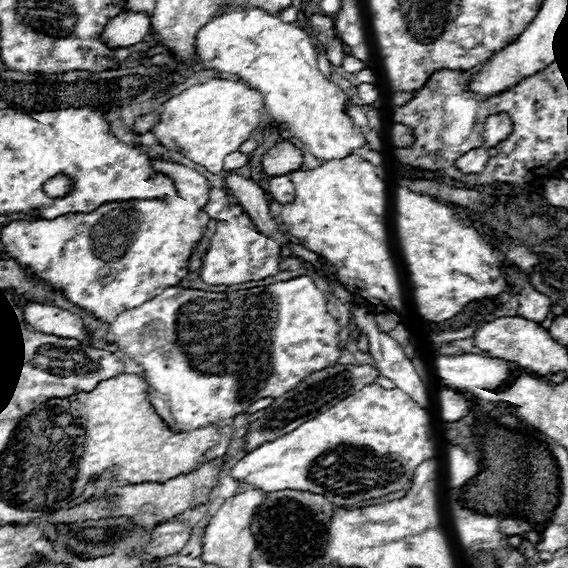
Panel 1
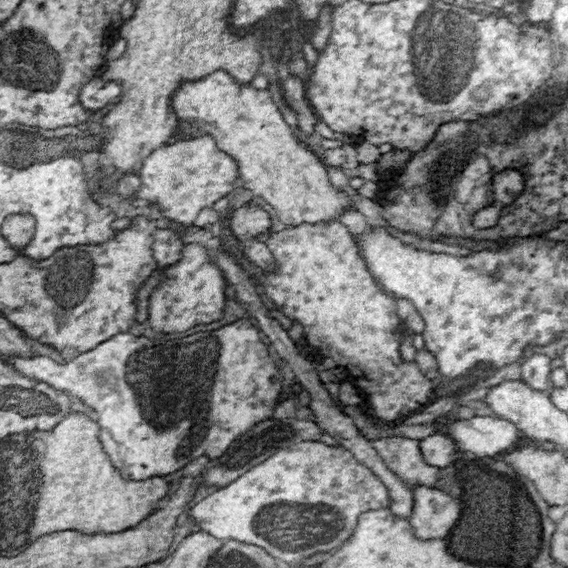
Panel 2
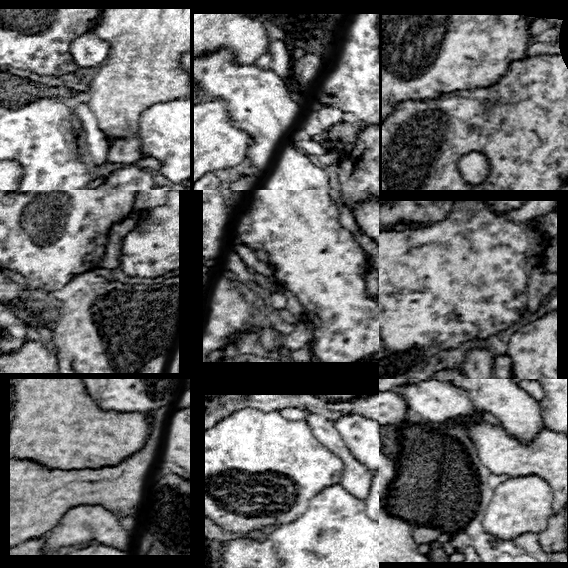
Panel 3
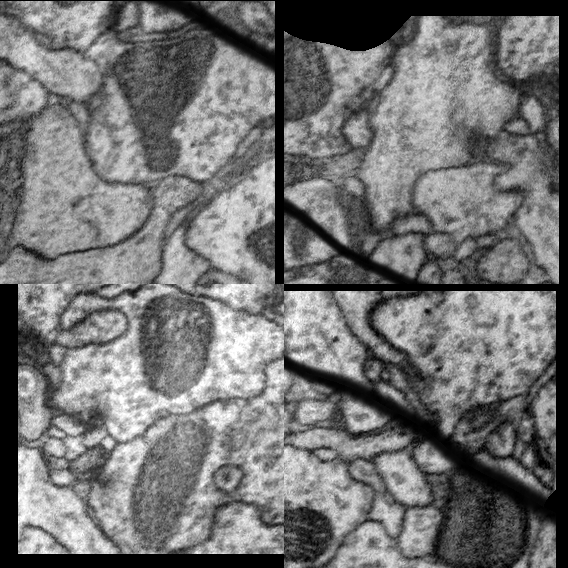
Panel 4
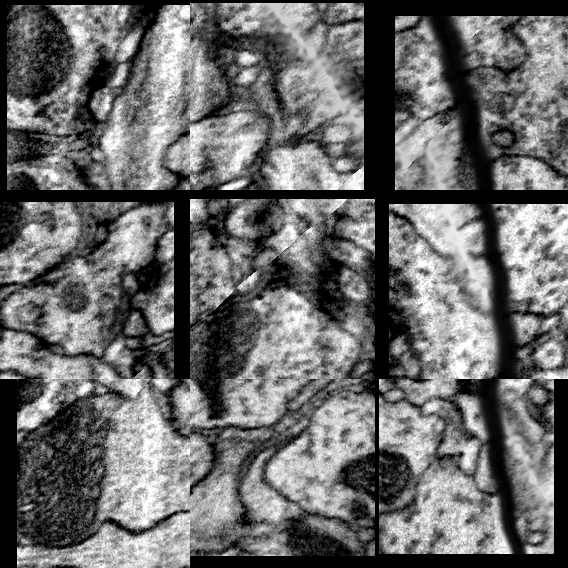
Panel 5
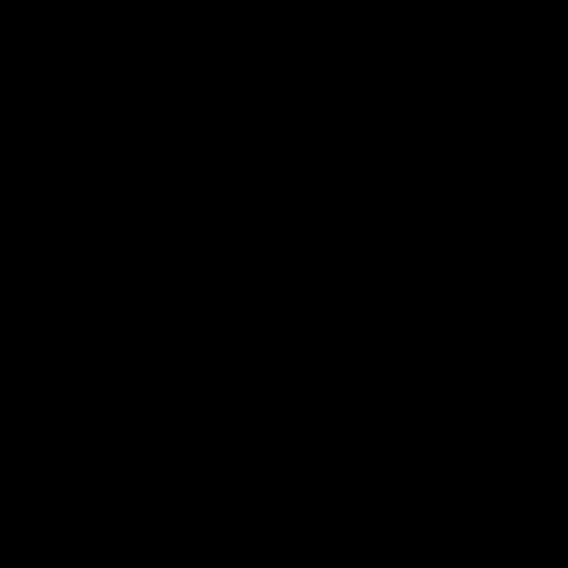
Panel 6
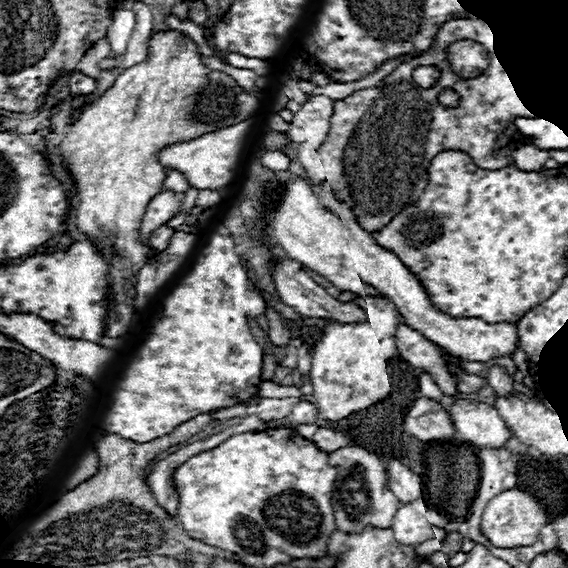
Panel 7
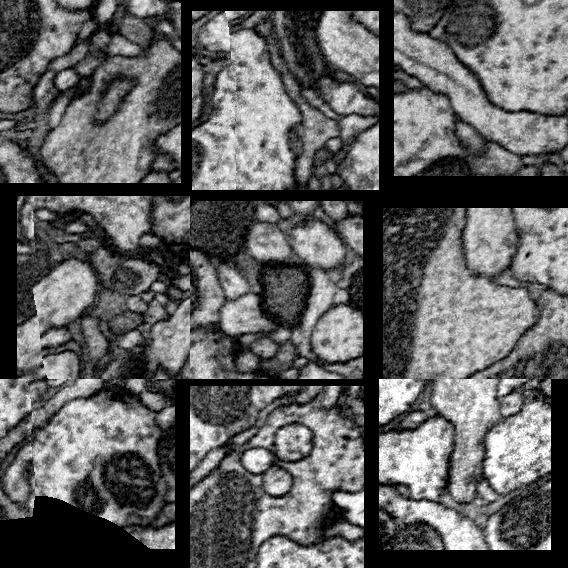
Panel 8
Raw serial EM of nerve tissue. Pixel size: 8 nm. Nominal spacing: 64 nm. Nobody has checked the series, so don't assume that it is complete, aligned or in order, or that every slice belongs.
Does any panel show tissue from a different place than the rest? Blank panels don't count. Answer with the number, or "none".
none

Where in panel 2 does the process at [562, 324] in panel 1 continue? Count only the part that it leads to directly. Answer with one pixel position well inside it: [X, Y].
[563, 399]

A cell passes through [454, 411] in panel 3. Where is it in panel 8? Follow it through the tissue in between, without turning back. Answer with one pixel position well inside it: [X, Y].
[319, 247]

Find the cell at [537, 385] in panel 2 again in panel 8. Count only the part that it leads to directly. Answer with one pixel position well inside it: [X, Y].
[335, 207]

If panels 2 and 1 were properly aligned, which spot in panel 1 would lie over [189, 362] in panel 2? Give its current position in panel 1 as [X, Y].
[241, 314]

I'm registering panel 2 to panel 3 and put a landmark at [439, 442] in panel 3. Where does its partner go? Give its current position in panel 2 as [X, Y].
[498, 481]

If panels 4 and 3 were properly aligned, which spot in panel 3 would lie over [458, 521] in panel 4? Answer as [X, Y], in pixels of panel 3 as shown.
[410, 477]

